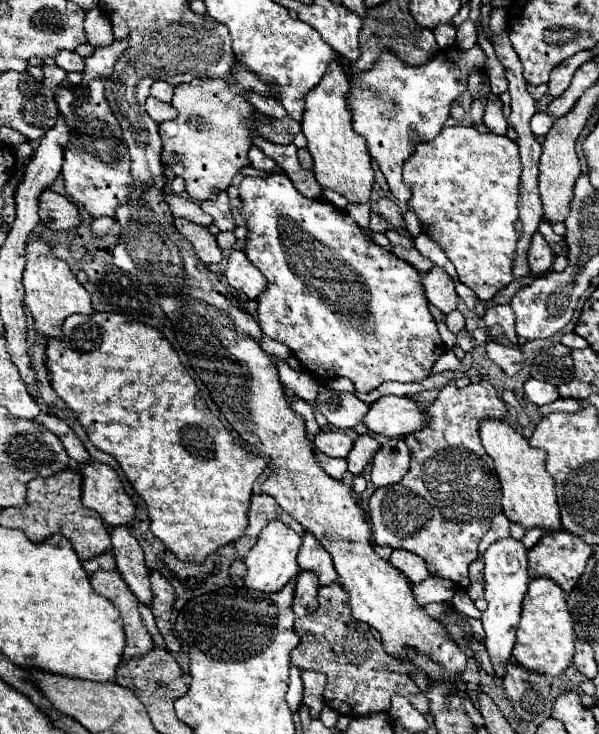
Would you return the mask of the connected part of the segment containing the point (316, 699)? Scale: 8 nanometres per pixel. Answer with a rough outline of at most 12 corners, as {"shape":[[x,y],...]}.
{"shape":[[302,670],[304,698],[310,716],[318,718],[326,676]]}

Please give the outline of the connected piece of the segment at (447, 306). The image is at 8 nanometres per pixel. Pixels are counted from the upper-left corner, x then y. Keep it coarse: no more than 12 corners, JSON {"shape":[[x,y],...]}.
{"shape":[[440,266],[426,272],[426,298],[444,314],[456,308],[454,280]]}

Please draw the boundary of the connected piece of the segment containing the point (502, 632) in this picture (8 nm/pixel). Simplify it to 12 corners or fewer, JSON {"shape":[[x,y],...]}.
{"shape":[[504,538],[484,552],[484,646],[494,678],[506,676],[528,558]]}

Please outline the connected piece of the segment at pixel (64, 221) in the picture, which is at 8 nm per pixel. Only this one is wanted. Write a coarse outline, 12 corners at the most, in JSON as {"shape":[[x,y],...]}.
{"shape":[[44,190],[40,222],[50,230],[72,230],[80,224],[68,198]]}

